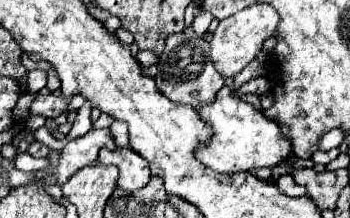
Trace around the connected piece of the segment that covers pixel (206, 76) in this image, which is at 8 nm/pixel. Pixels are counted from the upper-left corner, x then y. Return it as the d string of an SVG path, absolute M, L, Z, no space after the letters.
M192 27L182 33L170 35L162 57L158 59L158 73L154 75L160 93L164 93L174 103L190 105L194 109L200 109L202 103L208 105L210 101L214 101L218 89L224 87L224 77L214 69L208 51L210 45L200 35L196 35Z

